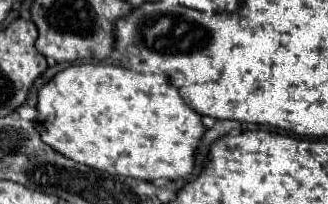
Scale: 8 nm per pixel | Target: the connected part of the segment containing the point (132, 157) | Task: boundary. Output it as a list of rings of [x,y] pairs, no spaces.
[[[82,63],[66,67],[38,89],[36,111],[38,119],[34,123],[40,131],[40,139],[54,151],[92,169],[142,181],[182,179],[190,175],[194,169],[196,145],[206,131],[202,125],[202,115],[184,103],[178,89],[170,85],[168,77],[134,73],[118,65]]]

